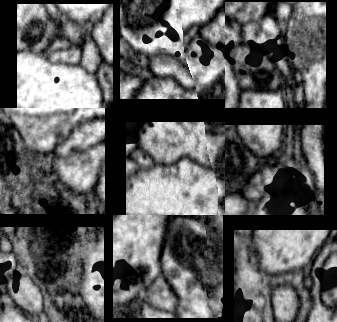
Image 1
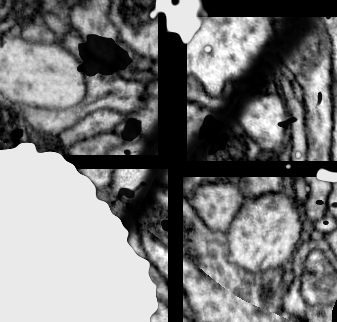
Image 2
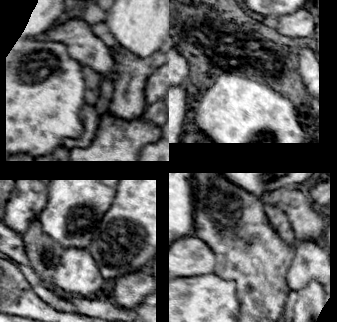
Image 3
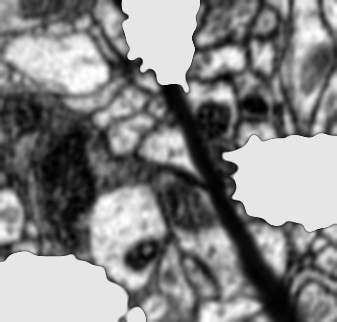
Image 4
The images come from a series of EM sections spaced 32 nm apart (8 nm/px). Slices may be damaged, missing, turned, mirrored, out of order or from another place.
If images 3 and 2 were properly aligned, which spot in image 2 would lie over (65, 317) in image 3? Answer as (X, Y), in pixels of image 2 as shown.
(318, 125)

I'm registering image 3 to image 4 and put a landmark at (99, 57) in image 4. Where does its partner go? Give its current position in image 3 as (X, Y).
(125, 41)

